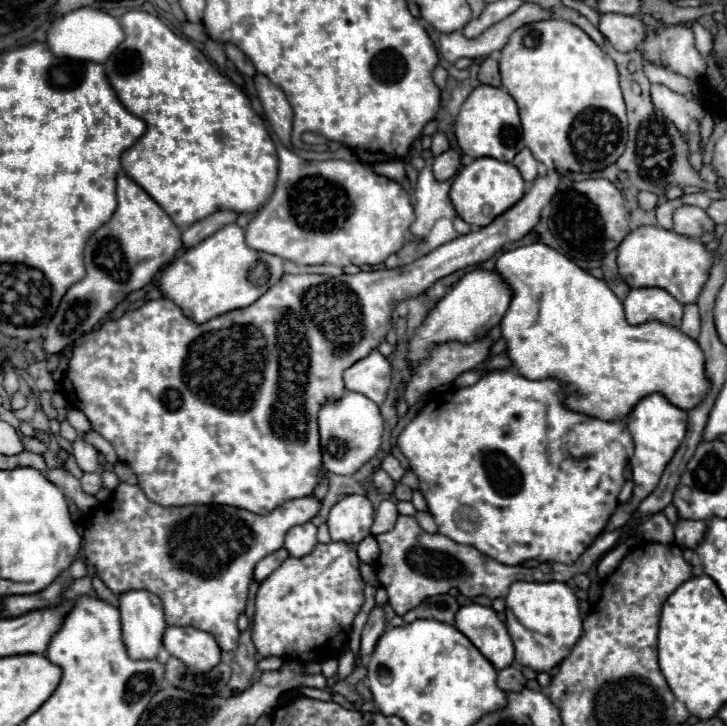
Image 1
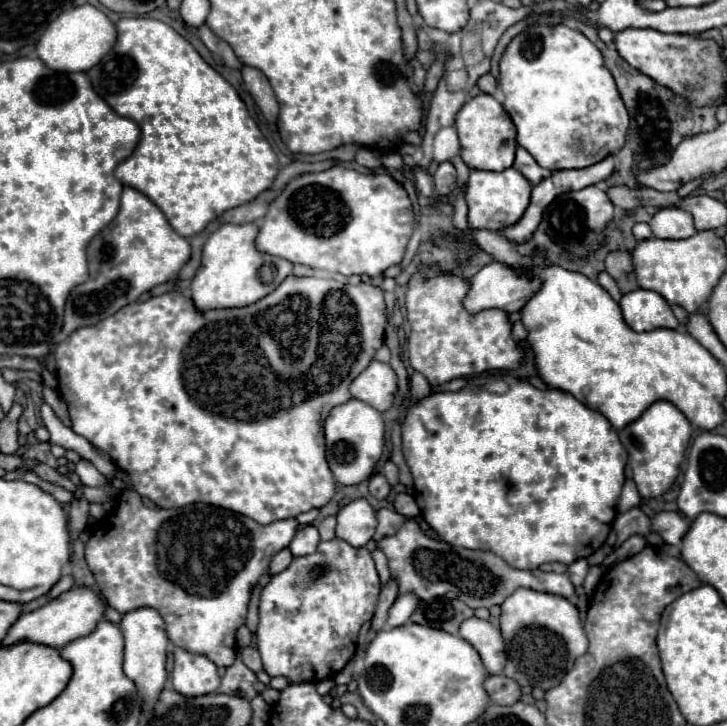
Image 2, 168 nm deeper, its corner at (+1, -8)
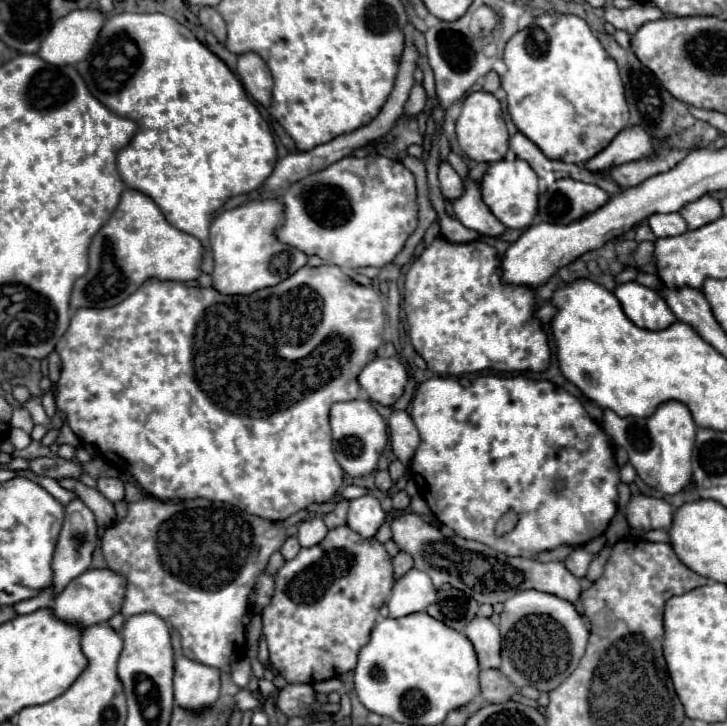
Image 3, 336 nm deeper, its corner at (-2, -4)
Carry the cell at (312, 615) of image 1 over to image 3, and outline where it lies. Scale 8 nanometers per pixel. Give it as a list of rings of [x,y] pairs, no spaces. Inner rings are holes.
[[[346,524],[330,530],[318,546],[302,548],[296,558],[288,560],[276,572],[276,592],[272,604],[262,612],[264,638],[270,648],[274,668],[290,684],[314,684],[354,670],[360,648],[370,640],[370,630],[380,608],[390,598],[394,586],[392,558],[376,538],[362,538]]]

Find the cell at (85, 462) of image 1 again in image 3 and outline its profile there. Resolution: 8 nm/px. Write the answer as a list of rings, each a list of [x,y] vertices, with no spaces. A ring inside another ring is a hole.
[[[98,478],[98,490],[110,500],[118,502],[124,500],[124,484],[118,478]]]

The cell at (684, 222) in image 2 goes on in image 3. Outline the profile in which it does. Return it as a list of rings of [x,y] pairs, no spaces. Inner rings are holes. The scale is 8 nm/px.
[[[678,212],[672,214],[652,214],[648,218],[648,224],[654,232],[656,238],[666,238],[666,236],[680,236],[688,230],[684,218]]]

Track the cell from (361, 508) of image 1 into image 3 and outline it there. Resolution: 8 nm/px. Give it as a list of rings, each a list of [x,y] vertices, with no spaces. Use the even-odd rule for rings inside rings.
[[[366,494],[366,496],[350,502],[348,526],[364,538],[372,538],[378,532],[384,518],[386,518],[386,512],[382,510],[378,498],[374,498],[374,496]]]

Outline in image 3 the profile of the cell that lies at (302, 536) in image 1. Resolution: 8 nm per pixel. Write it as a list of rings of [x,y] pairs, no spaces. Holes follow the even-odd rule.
[[[310,518],[298,524],[298,540],[300,546],[308,548],[308,546],[316,546],[318,542],[322,542],[322,538],[328,534],[328,528],[324,524],[322,518]]]

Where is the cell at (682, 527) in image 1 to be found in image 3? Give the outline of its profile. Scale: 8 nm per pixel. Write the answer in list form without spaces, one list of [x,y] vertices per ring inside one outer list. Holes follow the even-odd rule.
[[[632,494],[626,504],[626,520],[632,530],[668,530],[672,524],[672,506],[662,498],[652,498],[644,494]]]

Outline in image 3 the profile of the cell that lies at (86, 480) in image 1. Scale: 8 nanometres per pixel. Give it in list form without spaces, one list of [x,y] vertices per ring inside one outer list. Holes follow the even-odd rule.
[[[74,498],[68,506],[66,506],[66,518],[64,518],[64,526],[56,544],[56,552],[54,552],[54,560],[52,560],[52,572],[54,572],[54,580],[52,580],[52,588],[54,588],[54,596],[58,596],[72,578],[80,576],[82,572],[86,572],[92,564],[92,554],[96,550],[98,544],[98,526],[96,526],[96,518],[92,514],[92,510],[78,498]]]

